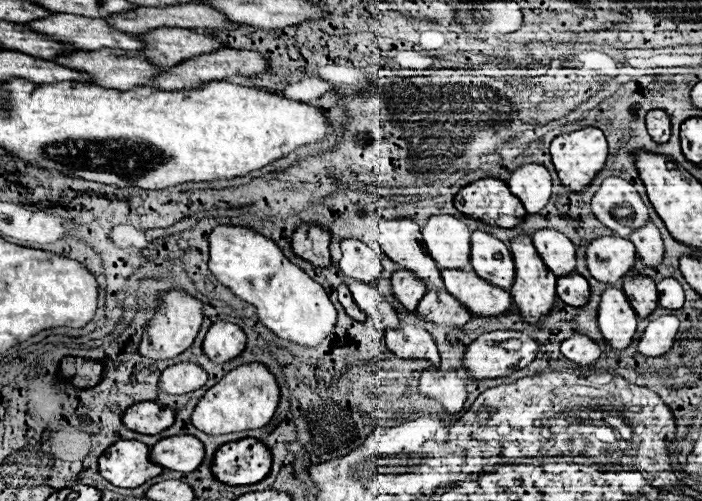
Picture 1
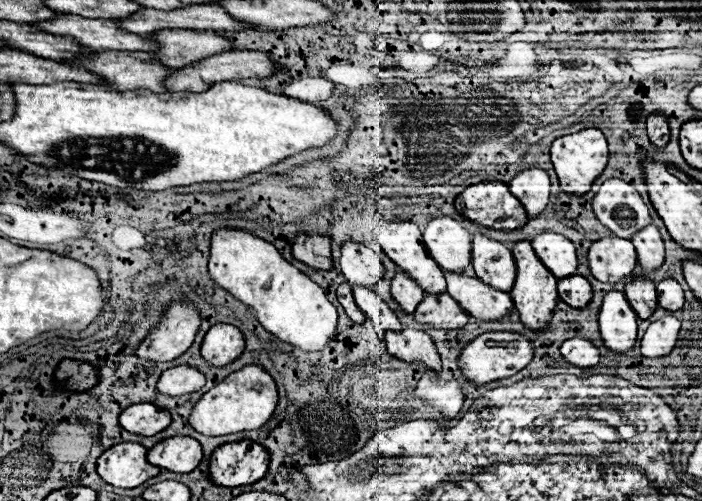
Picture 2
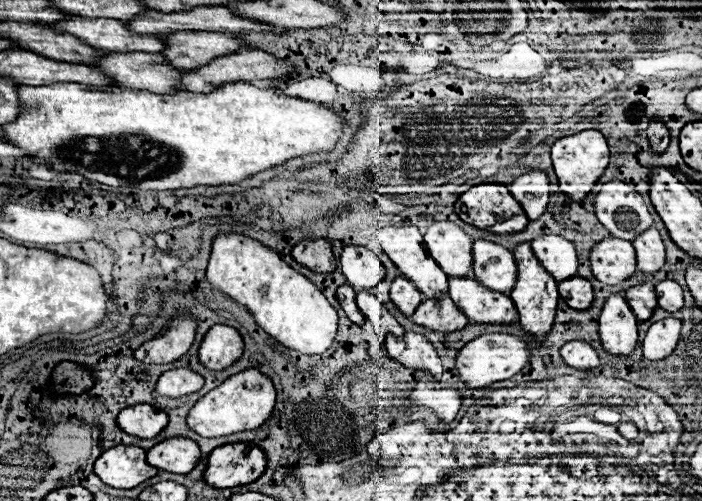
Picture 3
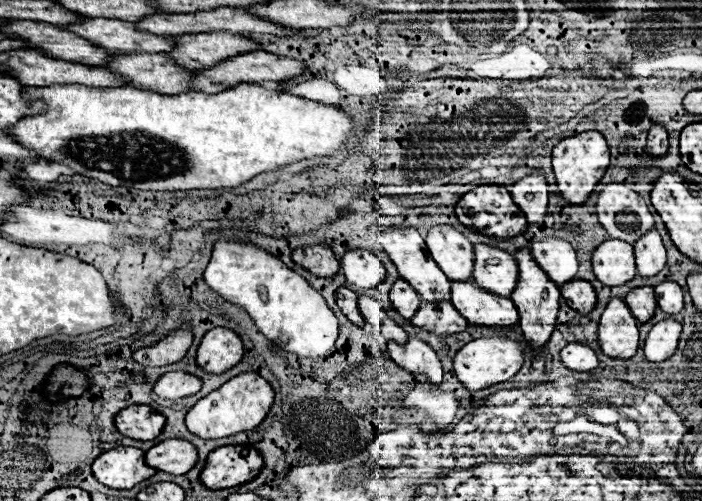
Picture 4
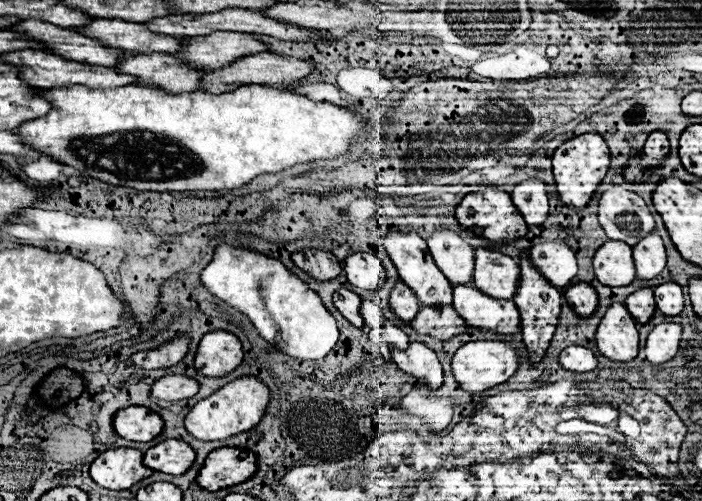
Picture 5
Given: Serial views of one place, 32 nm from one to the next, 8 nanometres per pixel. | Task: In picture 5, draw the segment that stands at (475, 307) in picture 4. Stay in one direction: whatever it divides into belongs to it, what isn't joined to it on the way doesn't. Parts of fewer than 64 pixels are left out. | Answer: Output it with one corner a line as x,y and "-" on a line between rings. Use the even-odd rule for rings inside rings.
454,284
452,306
466,324
498,334
516,334
520,330
520,314
512,300
492,298
474,284

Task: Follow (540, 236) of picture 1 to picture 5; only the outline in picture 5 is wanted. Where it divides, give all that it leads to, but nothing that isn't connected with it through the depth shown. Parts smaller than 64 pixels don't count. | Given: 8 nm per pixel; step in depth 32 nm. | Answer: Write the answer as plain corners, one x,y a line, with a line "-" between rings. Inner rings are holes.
560,240
534,244
530,248
530,260
556,288
560,288
560,292
576,276
576,256
572,248

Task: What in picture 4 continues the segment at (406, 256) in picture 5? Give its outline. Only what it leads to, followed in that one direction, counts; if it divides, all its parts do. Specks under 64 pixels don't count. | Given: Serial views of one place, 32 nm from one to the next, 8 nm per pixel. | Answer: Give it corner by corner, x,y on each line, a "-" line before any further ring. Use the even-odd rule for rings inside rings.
386,228
378,234
378,242
396,264
400,276
404,276
404,280
408,280
416,288
416,292
420,292
422,300
450,300
448,278
434,260
428,260
424,238
418,234
416,228

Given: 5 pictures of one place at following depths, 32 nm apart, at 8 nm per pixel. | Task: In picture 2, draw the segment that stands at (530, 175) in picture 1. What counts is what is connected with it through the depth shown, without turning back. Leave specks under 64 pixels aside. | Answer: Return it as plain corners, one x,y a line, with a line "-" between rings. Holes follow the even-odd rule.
528,166
508,182
508,188
524,204
528,216
538,216
548,204
550,176
542,168

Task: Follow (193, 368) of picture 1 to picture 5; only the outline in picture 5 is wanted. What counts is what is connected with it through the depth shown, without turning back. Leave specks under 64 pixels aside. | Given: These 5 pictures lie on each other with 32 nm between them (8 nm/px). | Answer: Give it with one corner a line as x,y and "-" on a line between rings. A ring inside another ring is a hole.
168,374
160,380
156,380
156,384
152,386
152,396
160,398
160,400
182,400
182,398
190,398
198,392
200,384
194,378
188,378
184,374

